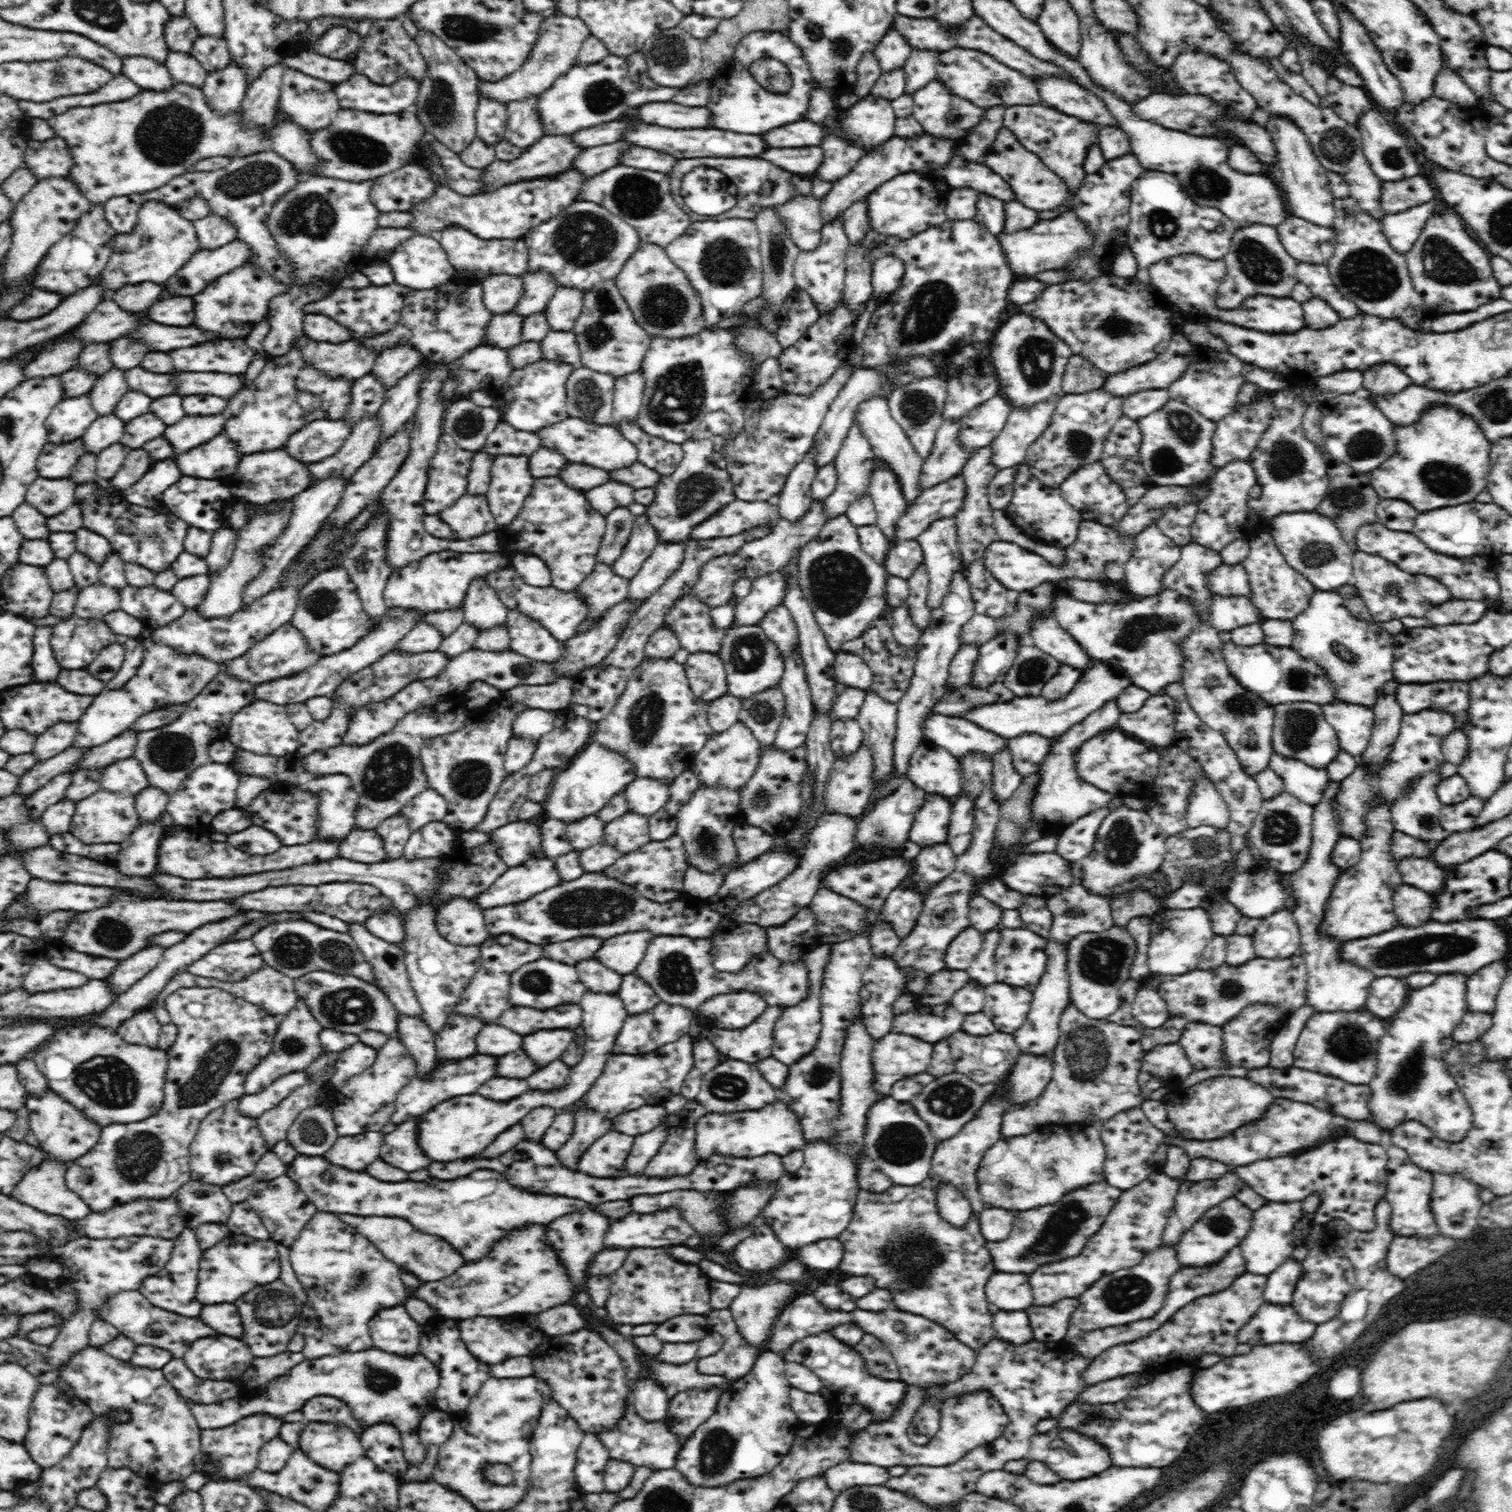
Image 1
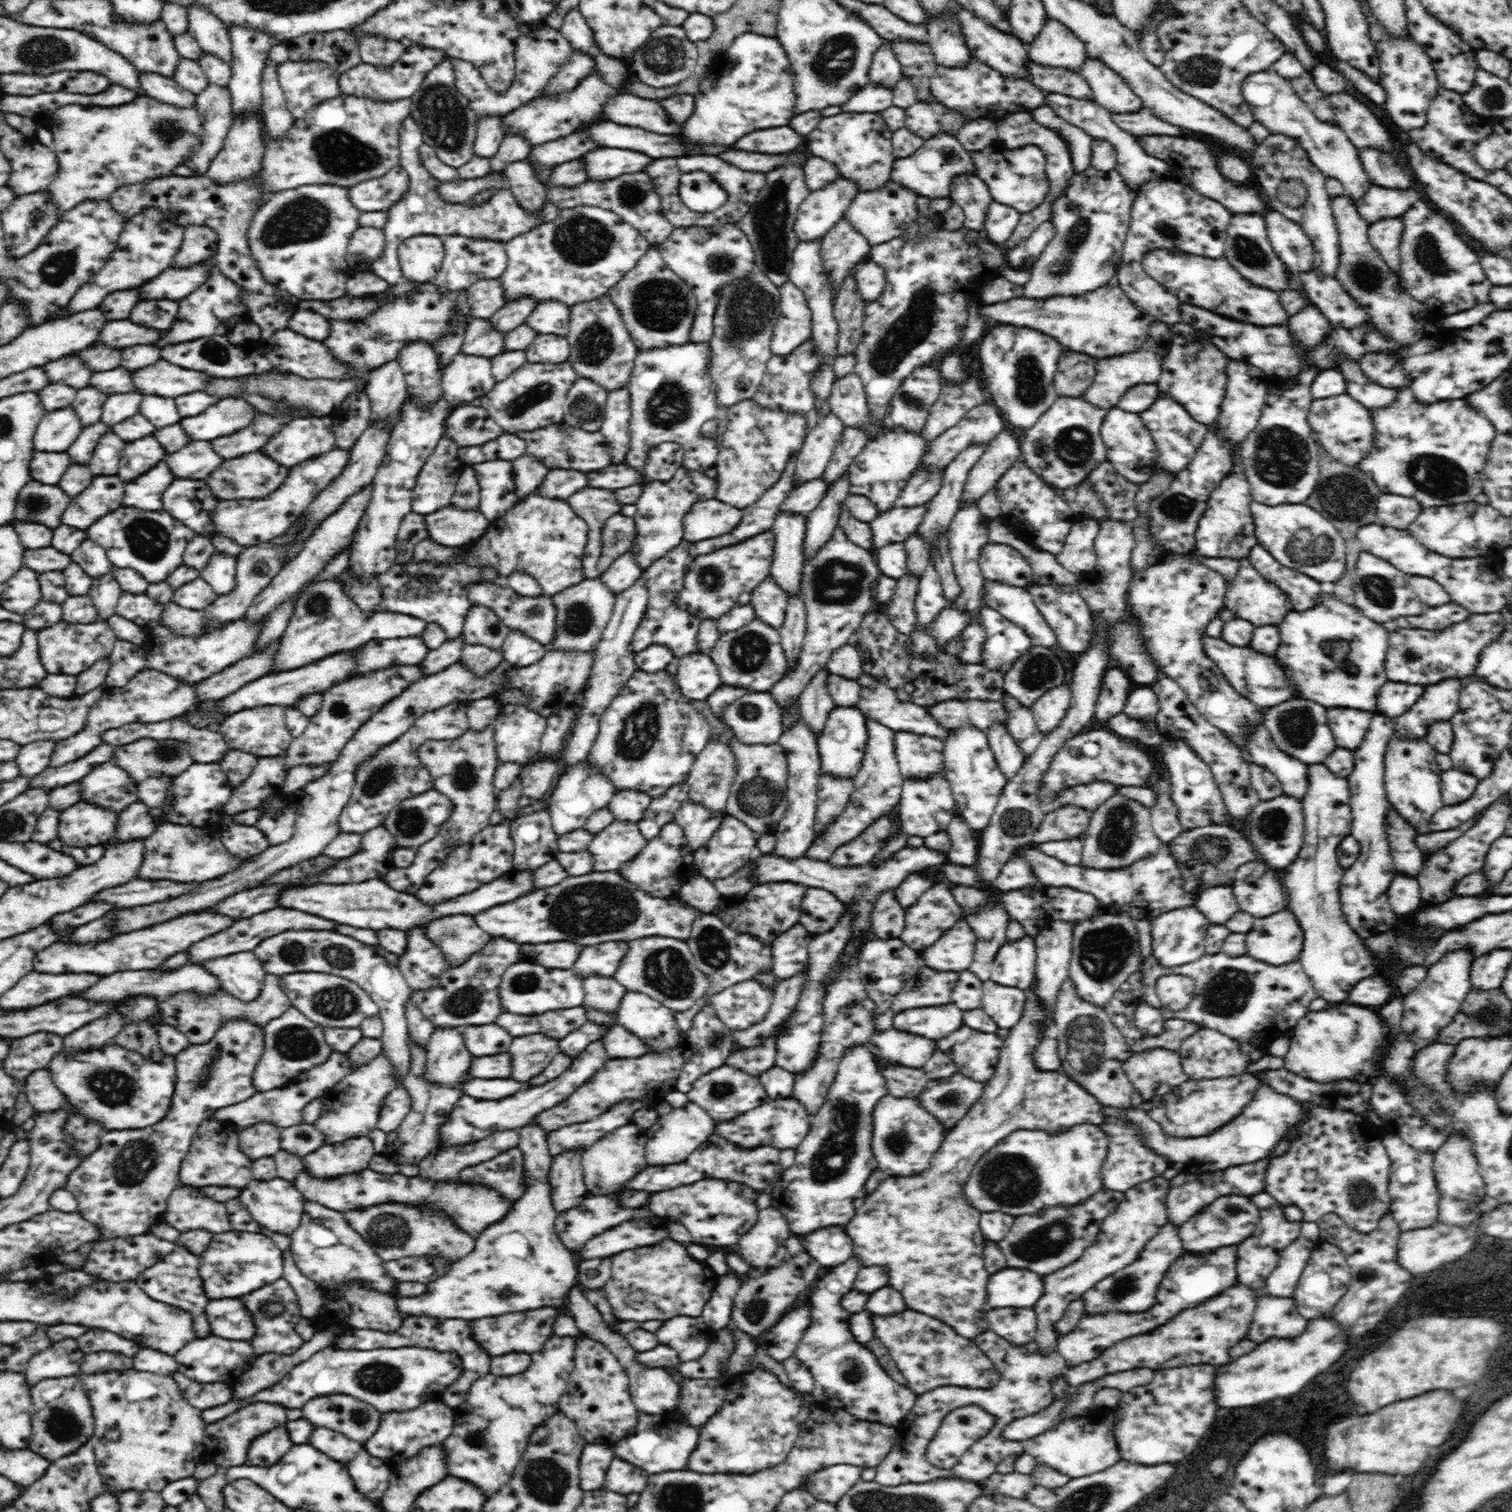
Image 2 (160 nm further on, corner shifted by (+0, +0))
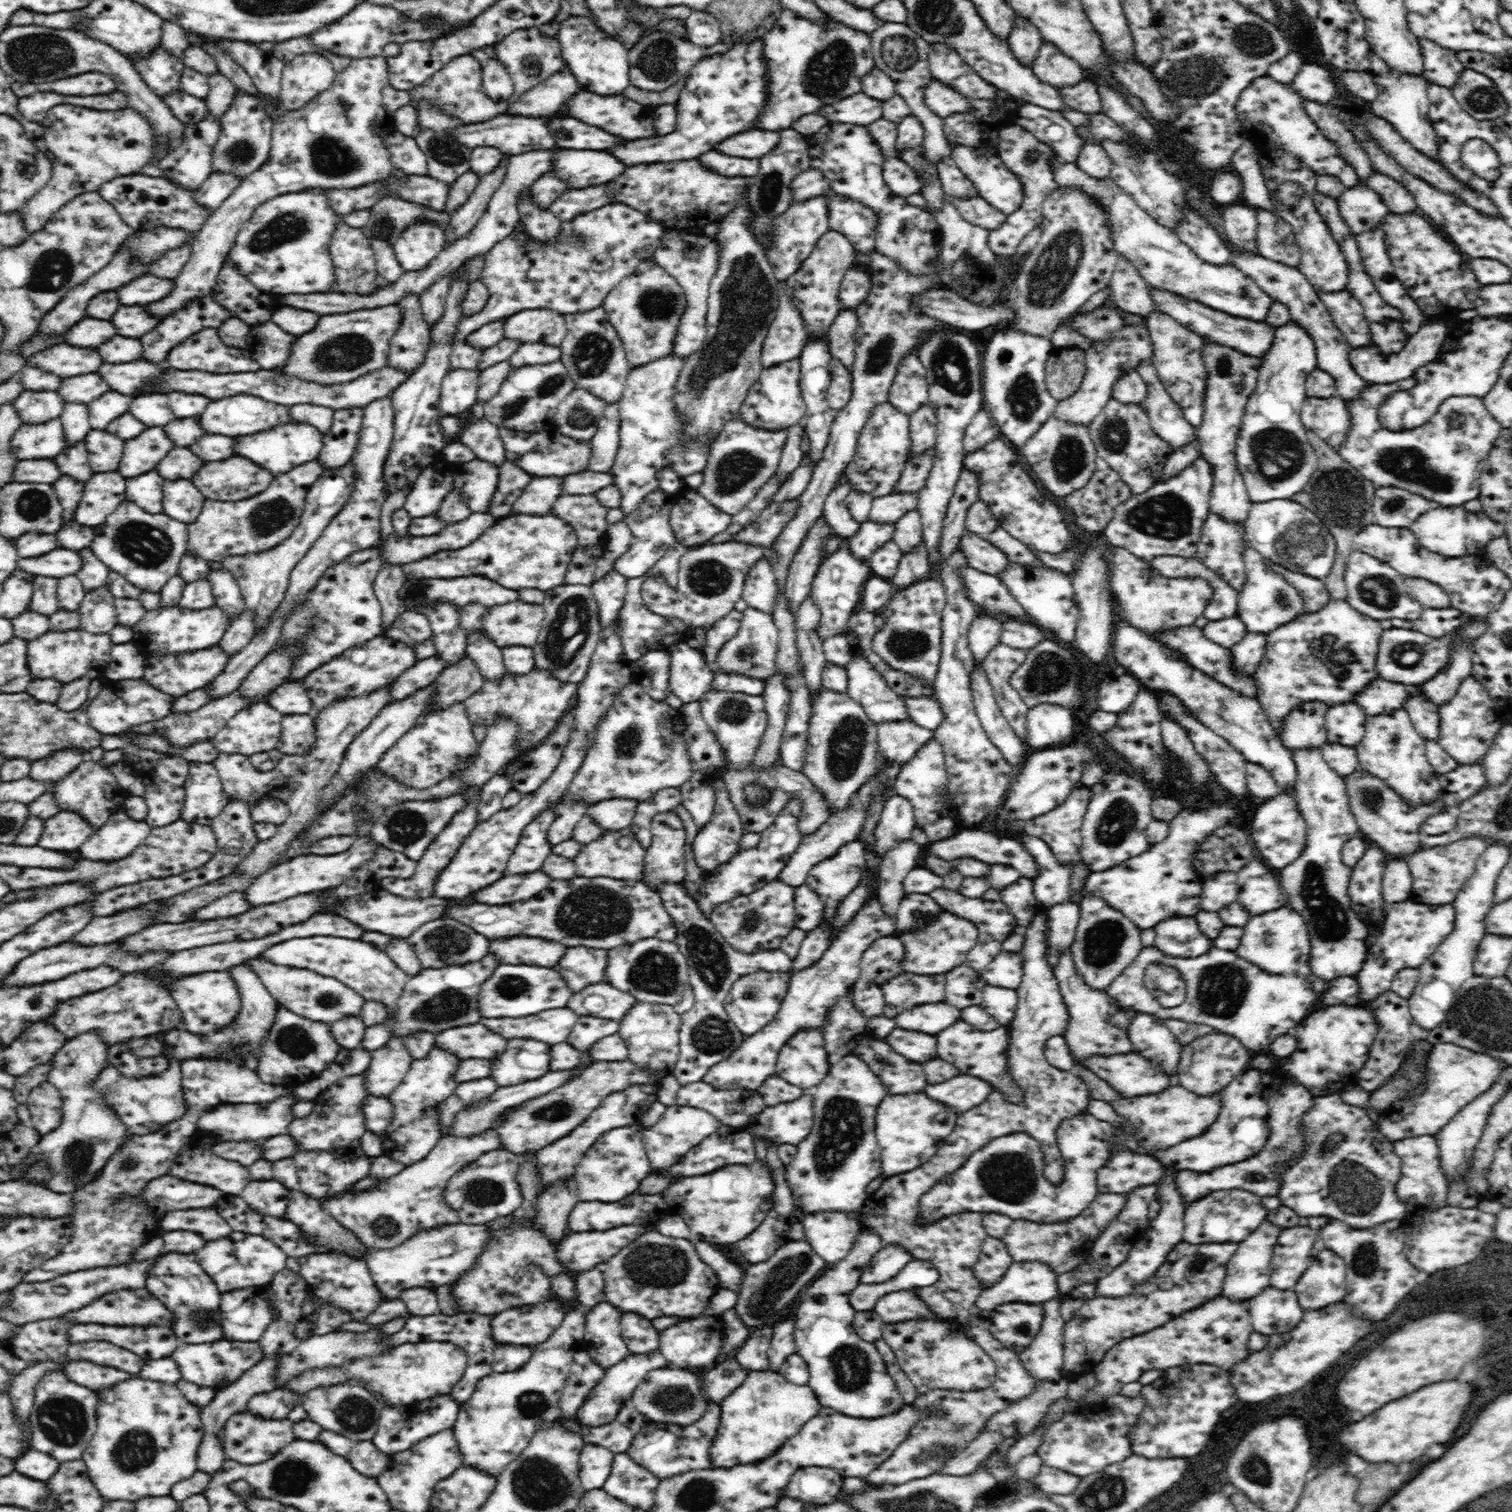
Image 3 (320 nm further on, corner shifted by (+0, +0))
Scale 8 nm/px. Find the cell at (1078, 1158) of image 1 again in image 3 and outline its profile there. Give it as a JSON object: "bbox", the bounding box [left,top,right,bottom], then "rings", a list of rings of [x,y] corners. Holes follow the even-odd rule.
{"bbox":[919,1113,1113,1223],"rings":[[[1090,1113],[1077,1114],[1059,1124],[1055,1132],[1064,1165],[1062,1184],[1050,1184],[1043,1173],[1043,1150],[1040,1143],[1028,1133],[1018,1132],[992,1139],[986,1146],[972,1153],[967,1161],[954,1173],[947,1174],[936,1183],[919,1200],[920,1223],[936,1223],[946,1216],[964,1212],[997,1213],[1009,1216],[1013,1220],[1030,1220],[1030,1222],[1068,1222],[1084,1211],[1084,1208],[1098,1196],[1097,1176],[1099,1170],[1106,1166],[1111,1156],[1109,1140],[1112,1138],[1113,1126],[1109,1122],[1098,1120]]]}

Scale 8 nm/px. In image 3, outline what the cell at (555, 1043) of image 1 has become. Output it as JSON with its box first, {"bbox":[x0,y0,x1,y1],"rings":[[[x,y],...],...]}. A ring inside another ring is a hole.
{"bbox":[492,1038,550,1086],"rings":[[[514,1038],[508,1050],[494,1060],[492,1074],[498,1086],[516,1086],[526,1080],[540,1078],[550,1070],[550,1046],[536,1040]]]}

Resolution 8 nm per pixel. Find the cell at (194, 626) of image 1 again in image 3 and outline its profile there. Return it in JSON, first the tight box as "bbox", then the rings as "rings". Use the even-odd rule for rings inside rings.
{"bbox":[144,643,229,697],"rings":[[[219,643],[212,648],[202,648],[194,652],[178,652],[178,654],[147,654],[145,657],[144,676],[152,686],[172,697],[184,696],[188,692],[204,688],[218,676],[228,664],[229,654],[226,654]]]}

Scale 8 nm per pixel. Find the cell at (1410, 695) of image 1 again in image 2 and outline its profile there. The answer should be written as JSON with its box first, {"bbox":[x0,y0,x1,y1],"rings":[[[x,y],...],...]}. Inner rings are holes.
{"bbox":[1375,682,1422,718],"rings":[[[1386,682],[1379,688],[1377,694],[1375,712],[1381,712],[1388,718],[1399,717],[1422,696],[1422,686],[1410,686],[1405,682]]]}

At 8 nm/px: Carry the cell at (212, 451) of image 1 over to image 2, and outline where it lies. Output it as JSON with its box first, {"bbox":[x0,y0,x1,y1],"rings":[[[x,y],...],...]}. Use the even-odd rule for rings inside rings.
{"bbox":[165,442,222,480],"rings":[[[190,442],[165,460],[174,478],[190,480],[202,480],[222,464],[222,458],[214,450],[210,450],[208,442]]]}

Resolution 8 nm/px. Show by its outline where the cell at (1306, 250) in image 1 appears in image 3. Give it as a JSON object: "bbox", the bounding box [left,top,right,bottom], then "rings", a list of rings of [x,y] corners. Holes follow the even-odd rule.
{"bbox":[1255,208,1302,267],"rings":[[[1256,208],[1257,235],[1255,246],[1263,258],[1298,267],[1302,258],[1291,226],[1276,212]]]}

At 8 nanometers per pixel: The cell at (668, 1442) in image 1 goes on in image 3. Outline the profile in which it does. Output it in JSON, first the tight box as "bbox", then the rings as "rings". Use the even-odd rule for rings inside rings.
{"bbox":[626,1403,720,1479],"rings":[[[709,1403],[704,1416],[688,1426],[659,1424],[649,1419],[644,1420],[642,1430],[632,1440],[630,1448],[626,1450],[632,1460],[647,1468],[659,1479],[670,1478],[676,1474],[684,1474],[689,1470],[712,1469],[712,1461],[708,1458],[708,1450],[712,1440],[716,1438],[716,1430],[720,1424],[719,1403]]]}

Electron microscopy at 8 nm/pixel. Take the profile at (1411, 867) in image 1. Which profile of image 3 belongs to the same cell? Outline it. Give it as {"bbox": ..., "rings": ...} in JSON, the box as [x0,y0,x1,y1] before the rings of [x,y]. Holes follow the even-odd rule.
{"bbox":[1343,769,1444,860],"rings":[[[1362,769],[1347,774],[1343,779],[1348,790],[1349,809],[1356,817],[1361,835],[1367,840],[1378,842],[1378,846],[1386,850],[1392,858],[1400,860],[1418,850],[1422,836],[1420,824],[1426,820],[1424,816],[1441,812],[1444,804],[1442,800],[1434,805],[1409,806],[1409,803],[1404,802],[1384,781]]]}

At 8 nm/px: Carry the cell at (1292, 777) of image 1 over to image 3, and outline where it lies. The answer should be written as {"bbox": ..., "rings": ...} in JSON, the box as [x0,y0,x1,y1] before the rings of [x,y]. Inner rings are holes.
{"bbox":[1112,618,1297,789],"rings":[[[1124,618],[1115,622],[1112,648],[1116,652],[1114,658],[1118,660],[1116,666],[1128,668],[1143,687],[1153,692],[1171,692],[1204,726],[1224,738],[1246,762],[1263,766],[1273,775],[1280,789],[1293,788],[1297,777],[1293,752],[1282,745],[1257,699],[1233,691],[1188,662],[1174,657],[1166,647]]]}

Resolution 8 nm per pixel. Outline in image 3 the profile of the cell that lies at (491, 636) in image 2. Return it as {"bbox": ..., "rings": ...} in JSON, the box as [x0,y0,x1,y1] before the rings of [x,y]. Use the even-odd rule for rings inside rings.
{"bbox":[466,630,507,683],"rings":[[[481,630],[468,634],[466,654],[474,661],[486,681],[495,680],[500,683],[500,678],[507,672],[502,648]]]}

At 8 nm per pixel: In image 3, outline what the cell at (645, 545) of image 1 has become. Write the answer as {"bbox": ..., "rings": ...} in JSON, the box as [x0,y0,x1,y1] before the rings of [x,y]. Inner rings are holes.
{"bbox":[590,568,626,628],"rings":[[[613,568],[600,580],[594,580],[590,585],[593,597],[598,605],[598,616],[601,628],[608,628],[622,608],[626,594],[626,581],[619,572]]]}

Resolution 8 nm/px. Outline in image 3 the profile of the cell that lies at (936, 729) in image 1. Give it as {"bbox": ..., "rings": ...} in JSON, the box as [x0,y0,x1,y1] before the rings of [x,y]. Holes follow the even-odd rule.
{"bbox":[845,655,909,722],"rings":[[[862,655],[852,657],[845,671],[848,675],[847,693],[866,711],[872,722],[909,720],[903,697],[887,685]]]}

